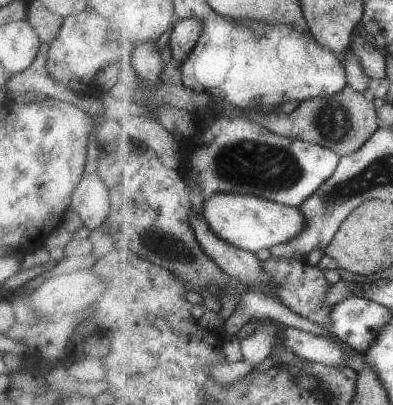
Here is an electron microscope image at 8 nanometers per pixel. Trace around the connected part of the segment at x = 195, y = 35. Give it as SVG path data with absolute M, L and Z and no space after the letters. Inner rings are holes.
M196 16L180 19L172 29L172 34L168 46L172 57L176 58L181 67L188 54L198 43L203 32L203 21Z

